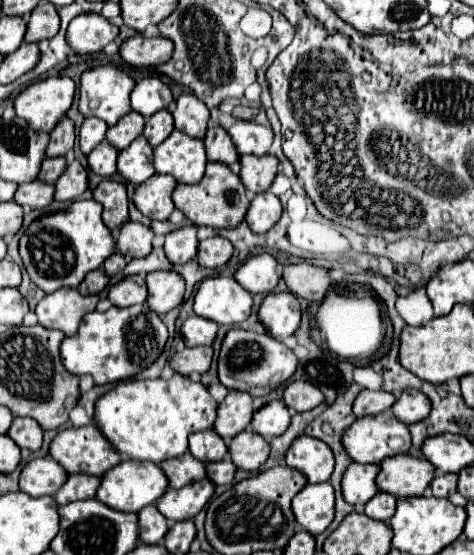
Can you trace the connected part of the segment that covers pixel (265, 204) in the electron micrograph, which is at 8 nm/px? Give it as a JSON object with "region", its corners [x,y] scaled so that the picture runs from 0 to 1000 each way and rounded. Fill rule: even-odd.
{"region":[[[559,346],[530,360],[517,400],[525,404],[525,411],[538,422],[559,422],[589,400],[593,386],[597,386],[597,371],[593,371],[589,357],[572,346]]]}

